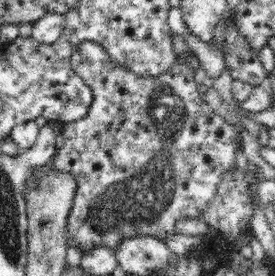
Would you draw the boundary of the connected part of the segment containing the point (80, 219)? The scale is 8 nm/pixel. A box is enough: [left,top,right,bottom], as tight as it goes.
[48,41,241,257]

